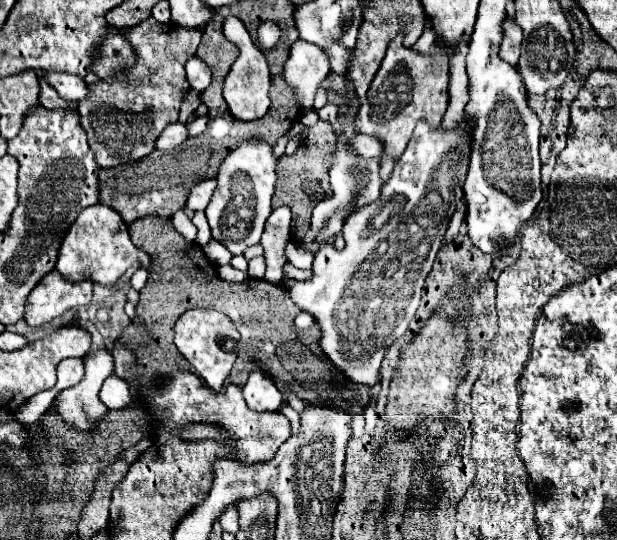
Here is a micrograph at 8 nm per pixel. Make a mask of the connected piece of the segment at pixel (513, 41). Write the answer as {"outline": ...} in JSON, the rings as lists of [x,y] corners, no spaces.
{"outline":[[[508,18],[508,24],[504,24],[504,40],[500,44],[500,58],[516,68],[520,48],[522,48],[522,32],[520,28],[516,28],[516,24],[512,24],[512,18]]]}

